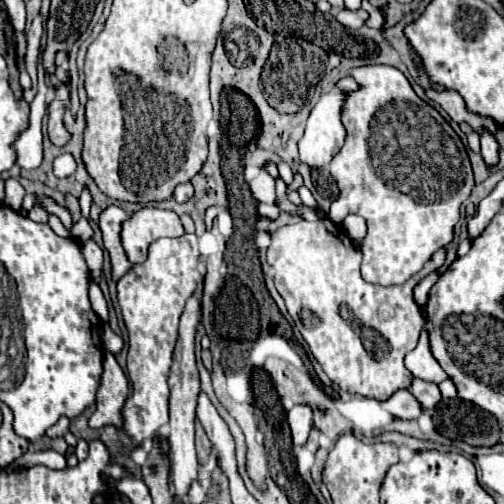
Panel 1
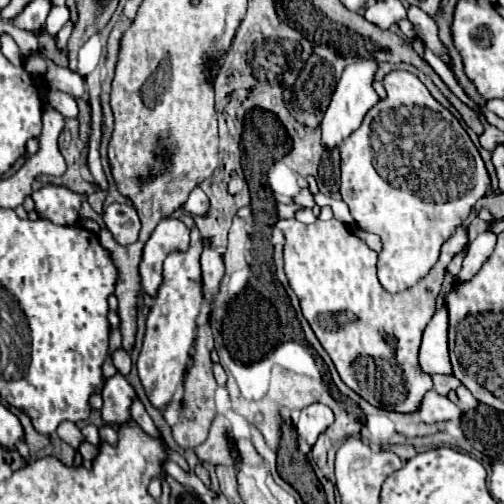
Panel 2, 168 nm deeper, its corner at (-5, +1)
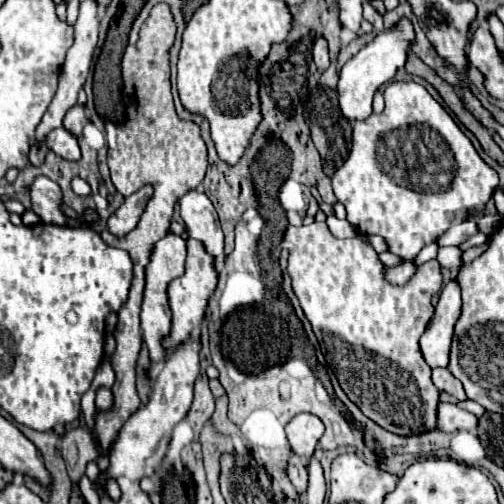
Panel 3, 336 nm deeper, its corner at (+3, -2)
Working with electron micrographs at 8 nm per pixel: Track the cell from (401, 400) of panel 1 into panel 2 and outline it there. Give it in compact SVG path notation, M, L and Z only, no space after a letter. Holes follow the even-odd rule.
M428 391L418 415L424 423L440 423L440 421L450 421L450 419L462 419L464 411L458 405L454 405L448 397L436 391Z

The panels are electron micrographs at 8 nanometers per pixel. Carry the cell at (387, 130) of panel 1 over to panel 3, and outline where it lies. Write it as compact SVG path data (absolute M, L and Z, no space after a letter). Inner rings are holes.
M390 82L384 90L384 98L386 98L386 108L380 114L370 114L366 120L360 122L352 122L352 148L350 148L350 156L346 158L346 162L336 170L336 174L332 176L332 188L334 194L338 198L338 202L342 202L346 206L346 220L360 232L360 234L378 234L386 240L386 246L392 254L402 258L402 264L398 266L384 266L384 278L396 286L406 284L418 270L418 266L414 264L418 252L426 246L436 242L436 238L440 234L444 234L444 230L448 230L448 226L462 222L466 218L470 218L472 214L482 214L486 202L490 200L492 192L498 188L498 174L478 156L478 152L474 150L472 142L466 138L466 134L458 128L458 124L452 120L452 116L426 92L424 86L416 84L416 82Z

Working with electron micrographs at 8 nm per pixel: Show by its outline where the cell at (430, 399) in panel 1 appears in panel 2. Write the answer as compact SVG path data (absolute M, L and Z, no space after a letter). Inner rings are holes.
M432 375L432 379L434 379L434 389L440 395L448 395L448 391L460 387L460 381L454 375Z

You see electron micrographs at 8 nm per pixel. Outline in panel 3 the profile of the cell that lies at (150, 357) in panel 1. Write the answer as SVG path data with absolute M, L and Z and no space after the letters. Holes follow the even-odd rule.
M188 238L186 240L186 246L188 246L188 258L186 258L186 270L182 276L174 278L170 284L168 284L168 304L170 304L170 310L172 310L172 328L170 328L170 334L162 338L162 348L166 352L172 352L174 348L178 348L180 344L184 344L190 334L192 334L192 328L200 326L202 320L204 320L204 308L206 308L206 302L210 298L210 294L214 292L216 284L218 284L218 274L214 270L214 262L212 262L212 256L206 254L202 242L196 242L194 238Z

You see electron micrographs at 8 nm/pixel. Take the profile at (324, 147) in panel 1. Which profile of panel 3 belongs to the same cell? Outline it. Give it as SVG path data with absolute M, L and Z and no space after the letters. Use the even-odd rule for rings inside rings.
M402 18L400 24L394 30L380 32L370 44L366 44L354 58L350 58L342 66L340 80L338 80L338 102L340 102L340 112L342 112L344 120L348 120L348 122L364 120L372 114L372 96L374 96L374 92L382 84L392 80L396 70L404 66L406 52L408 52L412 40L414 40L412 24L406 18Z

